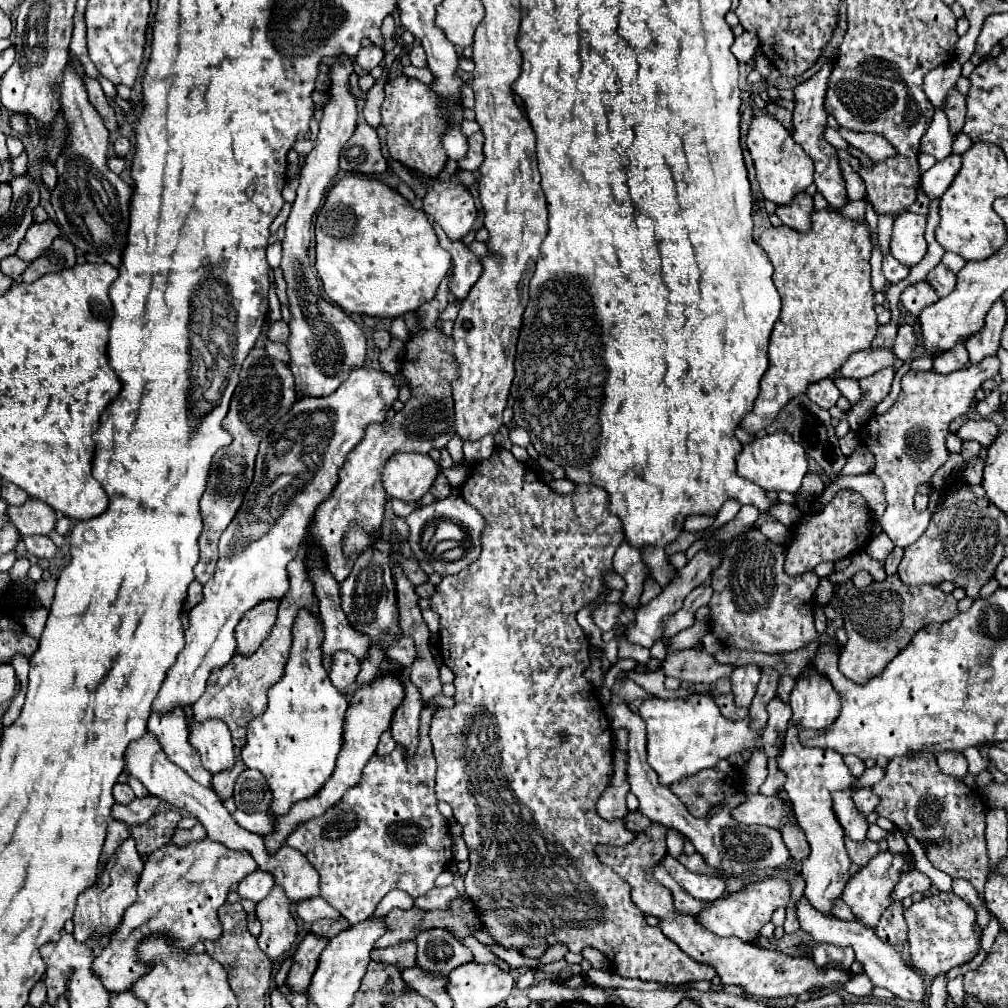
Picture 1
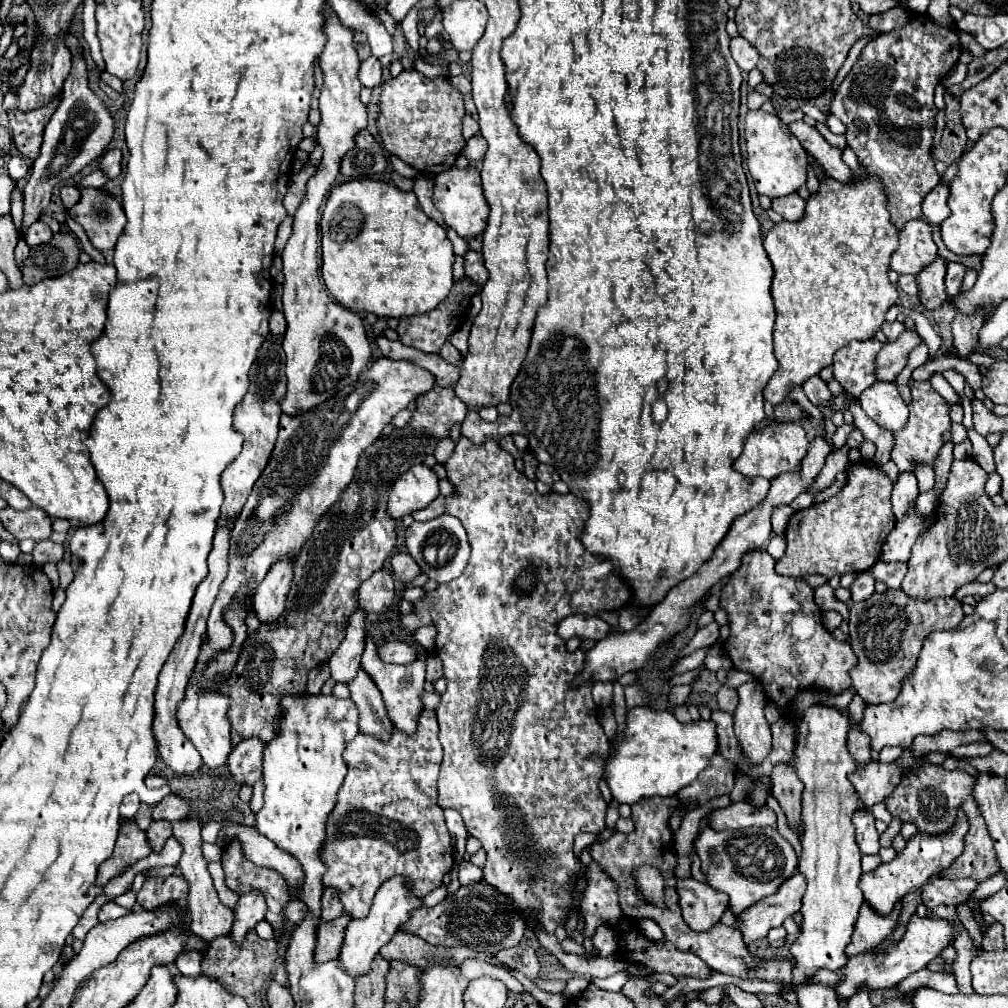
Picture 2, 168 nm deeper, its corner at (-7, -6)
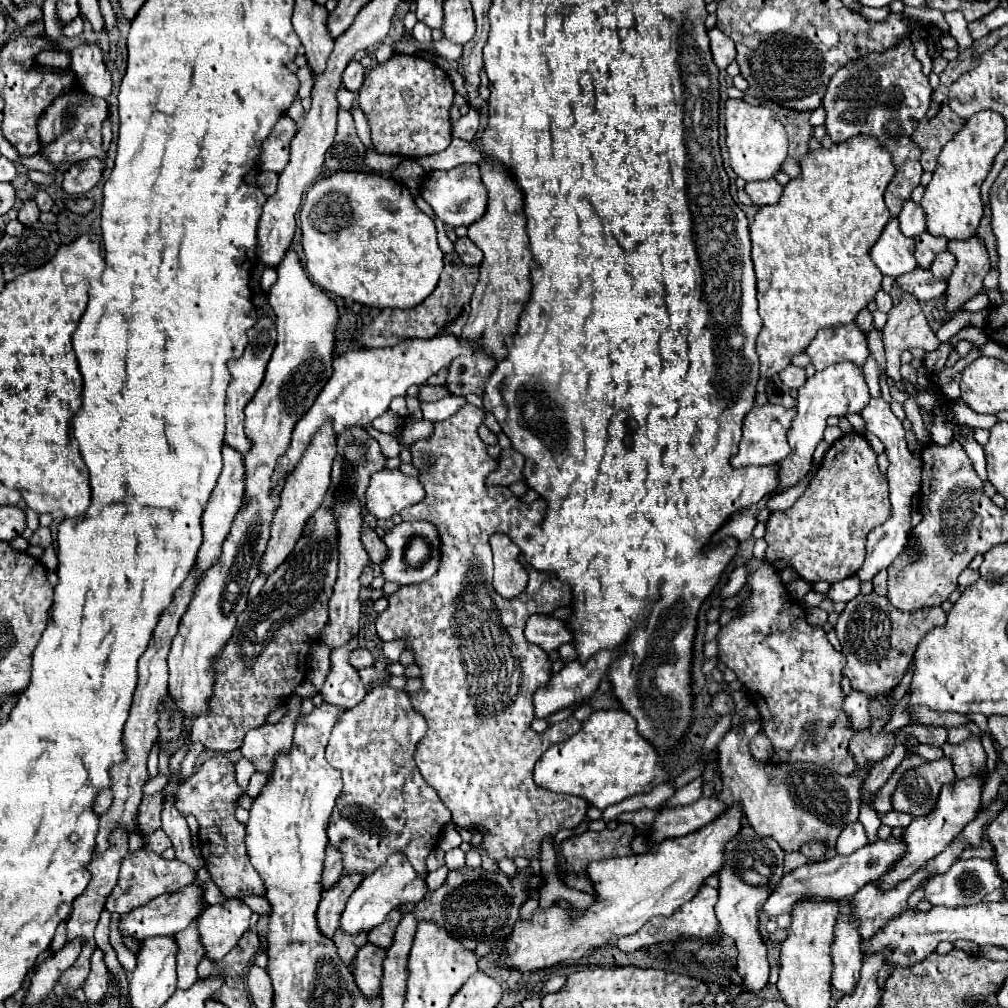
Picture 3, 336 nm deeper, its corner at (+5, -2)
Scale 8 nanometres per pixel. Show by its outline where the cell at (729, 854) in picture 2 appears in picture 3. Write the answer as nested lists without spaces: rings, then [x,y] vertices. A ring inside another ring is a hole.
[[[743,823],[741,831],[727,843],[725,847],[725,863],[719,875],[719,901],[715,905],[715,913],[721,925],[721,933],[725,937],[735,939],[737,945],[737,965],[739,975],[751,993],[759,993],[767,985],[769,963],[767,949],[757,931],[759,911],[765,899],[773,893],[775,885],[781,881],[783,873],[783,851],[773,837],[759,837],[753,827]]]

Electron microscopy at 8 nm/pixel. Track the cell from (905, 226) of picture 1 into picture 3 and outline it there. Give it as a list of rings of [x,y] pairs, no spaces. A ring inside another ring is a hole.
[[[891,219],[885,225],[879,241],[873,245],[871,259],[881,269],[883,275],[899,277],[917,267],[913,257],[913,247],[915,239],[903,235],[899,229],[899,221]]]

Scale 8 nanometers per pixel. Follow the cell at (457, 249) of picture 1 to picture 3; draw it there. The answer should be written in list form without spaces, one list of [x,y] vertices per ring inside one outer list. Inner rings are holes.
[[[469,237],[457,239],[457,243],[455,243],[455,251],[457,251],[459,259],[461,259],[465,265],[469,265],[469,267],[477,267],[477,265],[481,263],[481,259],[483,259],[481,251],[469,241]]]

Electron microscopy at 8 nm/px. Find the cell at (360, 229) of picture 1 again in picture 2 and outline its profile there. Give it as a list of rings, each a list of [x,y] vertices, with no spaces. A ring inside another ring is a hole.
[[[377,179],[347,181],[347,183],[337,185],[337,187],[331,189],[331,193],[327,197],[327,203],[325,203],[325,209],[323,209],[323,215],[321,215],[321,225],[319,227],[321,227],[321,237],[323,237],[321,239],[321,245],[323,245],[323,267],[321,267],[323,281],[329,289],[329,293],[333,295],[333,299],[337,303],[341,303],[343,307],[355,311],[355,313],[357,311],[369,311],[369,313],[375,313],[377,317],[395,317],[395,319],[405,317],[405,315],[421,315],[421,313],[427,313],[427,311],[435,309],[449,295],[449,291],[453,287],[453,261],[455,261],[453,245],[447,239],[445,229],[419,209],[419,201],[417,201],[415,193],[401,191],[395,185],[385,183],[385,181],[377,181]]]

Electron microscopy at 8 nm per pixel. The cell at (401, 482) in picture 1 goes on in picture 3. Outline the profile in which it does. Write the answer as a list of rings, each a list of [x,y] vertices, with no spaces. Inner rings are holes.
[[[383,469],[371,475],[365,497],[367,511],[377,519],[391,519],[401,509],[425,499],[425,489],[417,477],[409,477],[399,469]]]

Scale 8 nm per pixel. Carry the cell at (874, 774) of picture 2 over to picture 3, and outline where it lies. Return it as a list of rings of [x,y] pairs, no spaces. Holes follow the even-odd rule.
[[[869,729],[855,731],[849,743],[849,755],[853,757],[857,769],[851,775],[859,779],[867,779],[873,765],[885,759],[885,755],[889,755],[893,747],[893,737],[895,733],[885,733],[885,731],[881,731],[879,735],[871,735]]]

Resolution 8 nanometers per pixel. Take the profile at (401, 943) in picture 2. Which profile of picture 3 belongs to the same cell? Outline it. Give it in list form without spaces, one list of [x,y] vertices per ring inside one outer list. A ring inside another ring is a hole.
[[[391,911],[389,919],[385,919],[385,923],[381,923],[381,927],[375,927],[373,931],[369,931],[369,935],[367,935],[369,943],[383,947],[383,949],[389,949],[393,943],[395,927],[399,925],[399,915],[401,915],[399,911]]]

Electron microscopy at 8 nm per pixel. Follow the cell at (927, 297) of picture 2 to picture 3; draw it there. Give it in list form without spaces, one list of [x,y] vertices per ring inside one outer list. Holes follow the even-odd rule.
[[[921,233],[915,237],[917,241],[917,247],[915,247],[915,259],[917,259],[917,265],[921,269],[929,269],[929,265],[933,263],[935,255],[945,251],[947,243],[945,239],[933,239],[933,235],[929,233]]]

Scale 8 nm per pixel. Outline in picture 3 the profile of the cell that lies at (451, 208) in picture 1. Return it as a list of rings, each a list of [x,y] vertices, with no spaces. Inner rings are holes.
[[[465,163],[449,171],[431,171],[423,181],[421,197],[433,207],[435,215],[449,227],[469,227],[477,219],[481,219],[487,207],[487,191],[481,183],[479,167],[473,163]]]

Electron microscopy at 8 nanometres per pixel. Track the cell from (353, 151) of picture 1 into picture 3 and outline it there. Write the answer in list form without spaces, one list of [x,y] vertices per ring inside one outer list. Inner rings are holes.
[[[339,109],[337,135],[325,153],[325,167],[331,171],[359,171],[365,159],[365,145],[357,137],[353,117],[349,111]]]

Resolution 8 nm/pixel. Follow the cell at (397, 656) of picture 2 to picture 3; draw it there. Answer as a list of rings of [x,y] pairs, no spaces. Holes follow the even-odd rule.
[[[357,647],[357,649],[351,653],[349,661],[353,663],[353,667],[363,669],[363,667],[371,667],[375,659],[373,659],[373,655],[371,655],[369,649],[365,649],[365,647]]]

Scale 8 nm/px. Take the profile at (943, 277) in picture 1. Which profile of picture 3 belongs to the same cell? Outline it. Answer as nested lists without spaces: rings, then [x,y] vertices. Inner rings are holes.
[[[943,251],[943,253],[937,255],[937,259],[933,261],[931,273],[933,273],[937,279],[947,281],[949,275],[951,275],[951,271],[953,271],[953,267],[955,267],[955,257],[953,257],[949,251]]]

